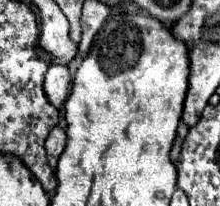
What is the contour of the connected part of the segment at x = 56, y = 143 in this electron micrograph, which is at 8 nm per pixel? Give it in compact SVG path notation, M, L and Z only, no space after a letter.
M55 127L53 133L49 133L49 137L47 137L47 141L45 141L47 161L49 161L49 167L51 167L53 171L57 169L59 155L61 155L63 149L65 149L65 141L67 141L67 135L65 135L65 129L61 129L61 127Z

